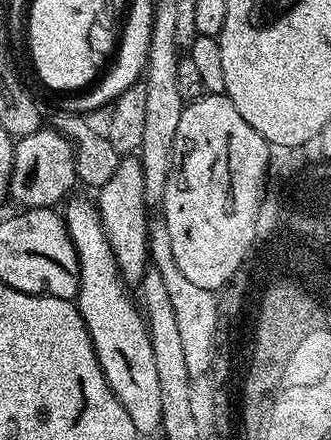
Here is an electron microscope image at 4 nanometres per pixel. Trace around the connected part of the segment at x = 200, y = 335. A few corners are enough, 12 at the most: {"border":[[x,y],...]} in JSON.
{"border":[[149,219],[153,269],[164,276],[188,372],[202,373],[220,330],[215,291],[184,277],[168,224]]}

